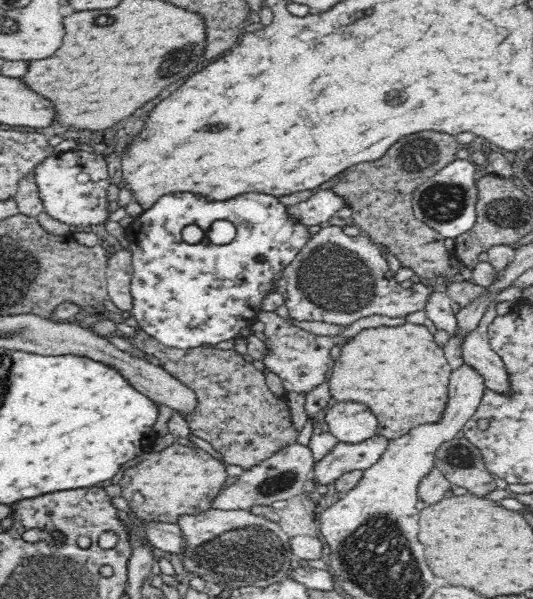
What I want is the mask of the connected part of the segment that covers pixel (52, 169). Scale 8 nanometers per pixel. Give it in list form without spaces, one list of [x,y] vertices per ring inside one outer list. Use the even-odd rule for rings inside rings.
[[[76,148],[48,156],[41,164],[37,164],[33,171],[44,211],[73,229],[105,224],[108,221],[118,222],[126,215],[126,206],[109,210],[107,188],[111,184],[111,178],[105,159],[99,154]]]

